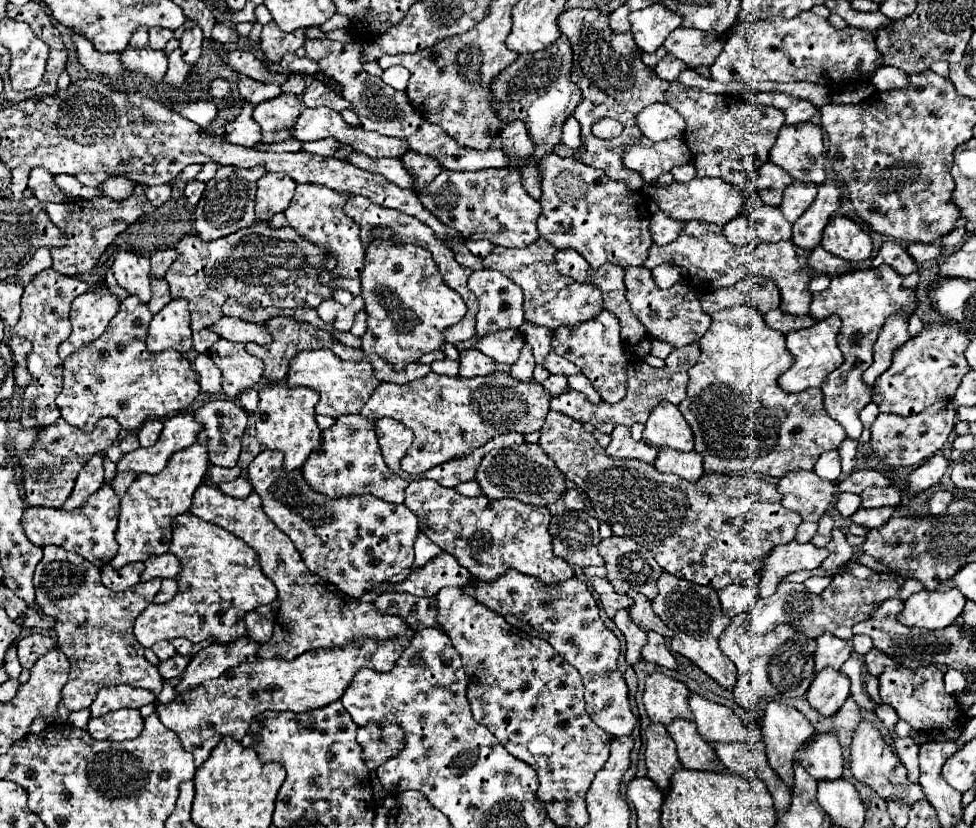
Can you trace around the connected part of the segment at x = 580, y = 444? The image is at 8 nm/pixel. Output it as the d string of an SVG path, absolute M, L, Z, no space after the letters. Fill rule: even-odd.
M549 412L541 428L539 446L565 474L567 480L587 490L587 498L601 522L607 522L615 536L627 536L639 546L653 552L657 564L683 580L703 584L721 590L729 584L743 584L747 578L761 572L765 558L775 546L789 544L795 540L795 530L803 522L799 514L781 506L781 494L775 484L757 476L727 476L727 474L705 474L697 482L689 482L671 474L653 470L651 464L637 460L609 458L605 450L595 442L593 434L583 430L583 424L557 412Z

